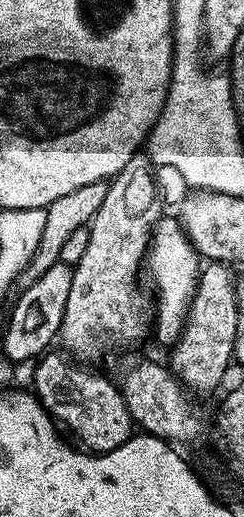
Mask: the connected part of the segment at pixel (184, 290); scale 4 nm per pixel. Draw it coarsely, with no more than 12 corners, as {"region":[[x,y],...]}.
{"region":[[177,217],[157,220],[143,264],[155,335],[176,343],[199,256]]}

